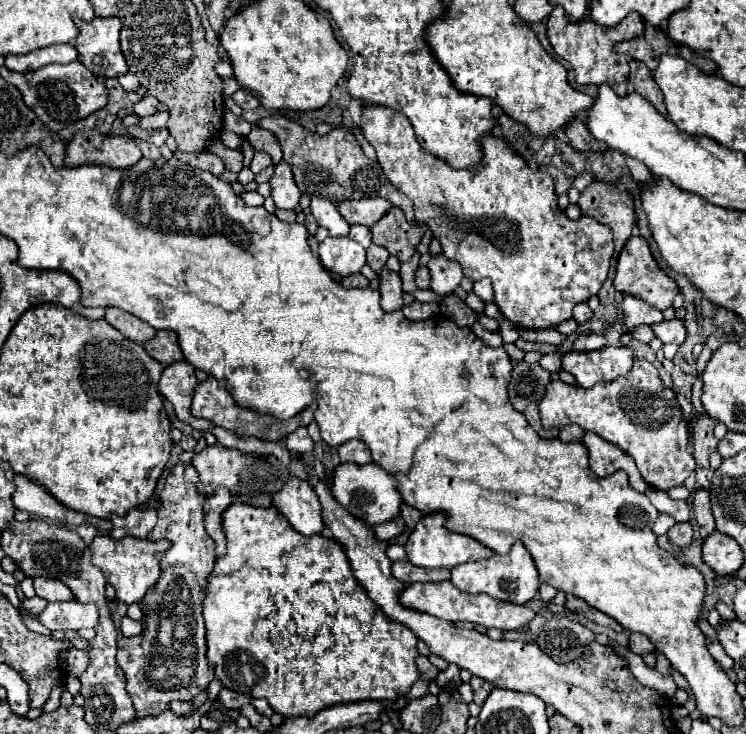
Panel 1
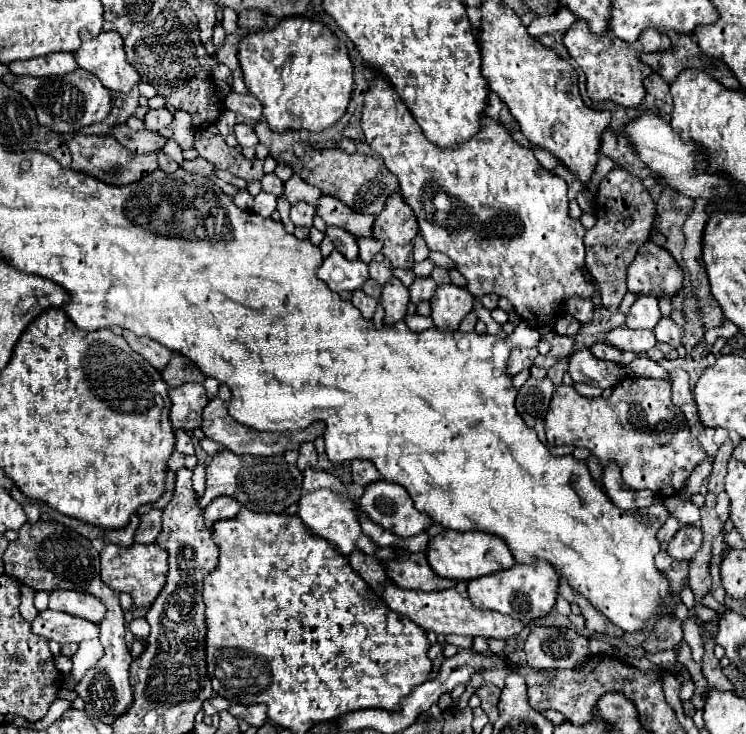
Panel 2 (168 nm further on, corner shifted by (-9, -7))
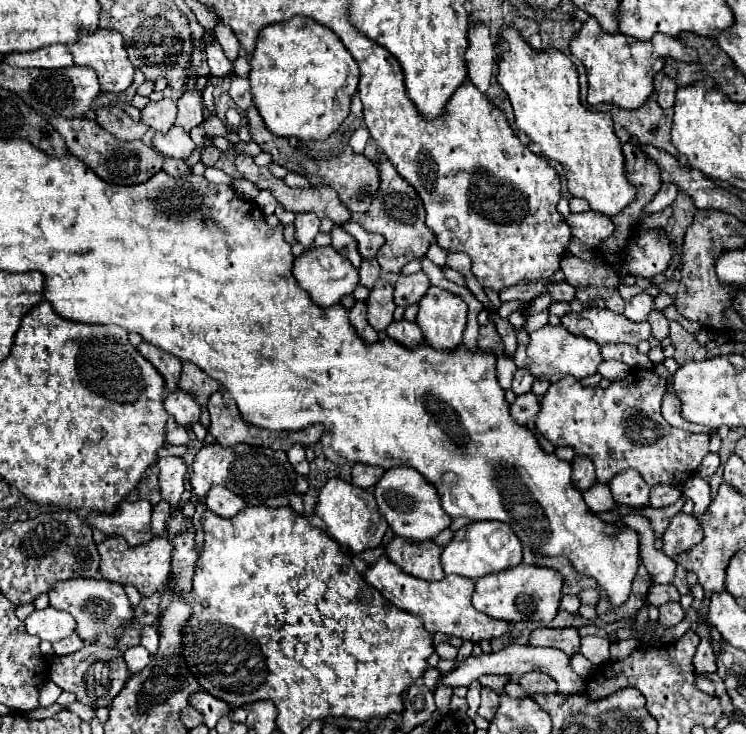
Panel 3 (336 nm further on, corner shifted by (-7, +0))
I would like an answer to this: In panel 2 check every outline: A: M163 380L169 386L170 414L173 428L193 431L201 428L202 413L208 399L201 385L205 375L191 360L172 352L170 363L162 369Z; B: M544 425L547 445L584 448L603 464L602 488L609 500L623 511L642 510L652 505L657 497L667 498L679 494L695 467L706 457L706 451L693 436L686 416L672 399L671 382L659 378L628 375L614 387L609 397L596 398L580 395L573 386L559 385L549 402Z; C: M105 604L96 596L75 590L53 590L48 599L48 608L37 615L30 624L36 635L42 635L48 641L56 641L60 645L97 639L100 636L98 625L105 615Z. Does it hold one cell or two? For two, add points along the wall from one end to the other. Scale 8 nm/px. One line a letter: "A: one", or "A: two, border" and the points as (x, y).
A: two, border (200, 383), (190, 381), (170, 388)
B: two, border (604, 466), (614, 461), (621, 471), (622, 480), (630, 488), (648, 488), (656, 497)
C: two, border (47, 608), (67, 612), (97, 623)

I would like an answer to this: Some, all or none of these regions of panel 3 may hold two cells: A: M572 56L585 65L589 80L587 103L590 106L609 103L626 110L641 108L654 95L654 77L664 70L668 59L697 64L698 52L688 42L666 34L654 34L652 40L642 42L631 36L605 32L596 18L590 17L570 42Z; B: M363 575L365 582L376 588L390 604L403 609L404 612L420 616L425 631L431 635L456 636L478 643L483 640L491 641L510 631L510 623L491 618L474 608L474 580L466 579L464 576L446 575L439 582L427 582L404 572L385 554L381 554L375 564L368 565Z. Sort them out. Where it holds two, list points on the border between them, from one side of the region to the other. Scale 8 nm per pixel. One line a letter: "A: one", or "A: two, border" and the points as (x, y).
A: one
B: one

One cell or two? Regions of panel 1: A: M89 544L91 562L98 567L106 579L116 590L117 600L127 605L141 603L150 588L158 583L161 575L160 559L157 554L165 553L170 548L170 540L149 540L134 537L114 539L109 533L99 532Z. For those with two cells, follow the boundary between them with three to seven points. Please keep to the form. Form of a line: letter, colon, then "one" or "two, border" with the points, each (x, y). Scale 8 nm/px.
A: one

